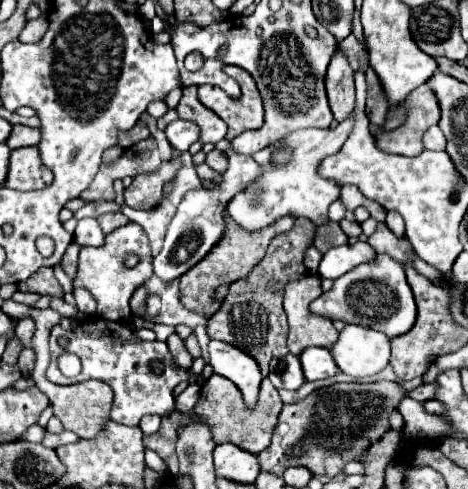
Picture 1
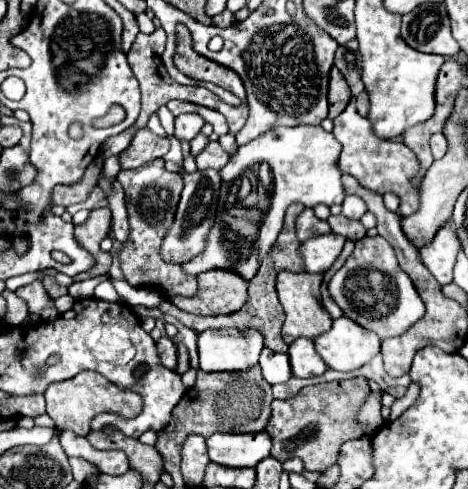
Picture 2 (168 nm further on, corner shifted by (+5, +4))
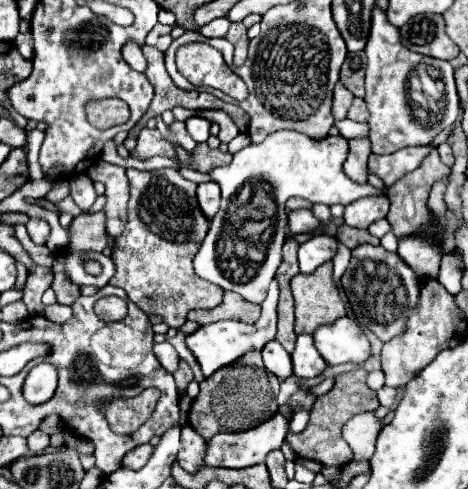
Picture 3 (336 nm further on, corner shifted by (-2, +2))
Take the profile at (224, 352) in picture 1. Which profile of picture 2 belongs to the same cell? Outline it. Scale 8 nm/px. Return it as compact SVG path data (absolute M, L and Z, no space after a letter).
M219 328L197 336L199 368L203 372L247 370L259 362L263 336L255 328Z

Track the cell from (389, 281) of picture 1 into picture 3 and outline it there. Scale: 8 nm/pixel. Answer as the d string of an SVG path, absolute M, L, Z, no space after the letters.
M362 244L352 250L352 260L342 276L342 288L362 328L372 330L382 342L388 342L406 330L408 316L416 310L420 300L418 278L414 270L396 254L382 246Z

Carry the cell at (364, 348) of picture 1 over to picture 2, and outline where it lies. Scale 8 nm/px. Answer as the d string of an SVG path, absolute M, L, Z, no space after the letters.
M347 316L337 318L331 330L319 334L313 342L323 362L333 370L357 370L381 348L377 334L361 328Z

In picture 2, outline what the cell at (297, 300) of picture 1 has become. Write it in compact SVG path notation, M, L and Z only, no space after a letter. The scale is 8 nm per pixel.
M279 272L277 276L277 292L279 292L279 300L281 300L281 306L287 314L285 318L285 324L283 324L283 340L287 344L291 344L295 338L299 336L305 336L305 338L315 338L323 332L327 332L333 324L329 312L323 308L321 304L321 286L323 282L323 274L307 274L307 272L301 272L301 274L295 274L295 272Z

